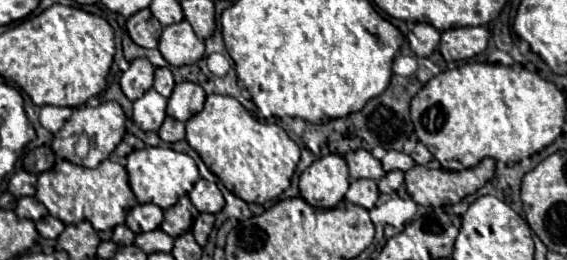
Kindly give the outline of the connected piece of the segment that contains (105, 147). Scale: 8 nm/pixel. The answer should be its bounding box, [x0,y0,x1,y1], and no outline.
[53,102,125,168]

